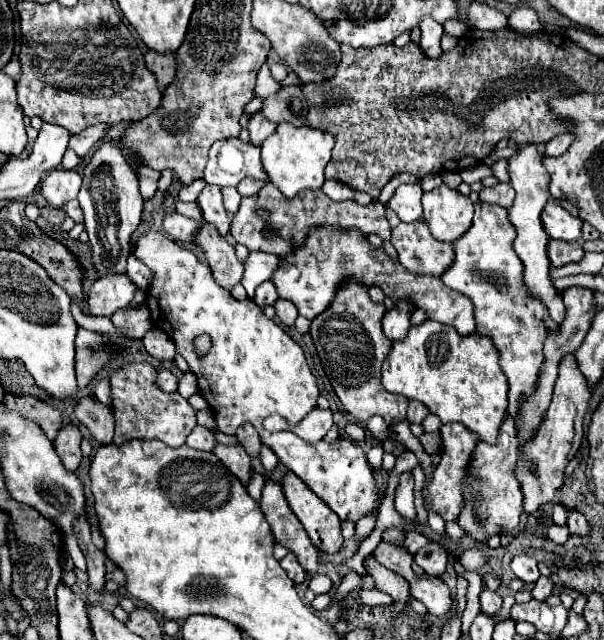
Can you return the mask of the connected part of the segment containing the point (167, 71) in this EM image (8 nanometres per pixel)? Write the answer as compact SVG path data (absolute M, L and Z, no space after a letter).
M146 50L144 60L148 70L154 72L160 90L164 90L174 80L174 74L176 74L174 54L156 54L156 50Z

